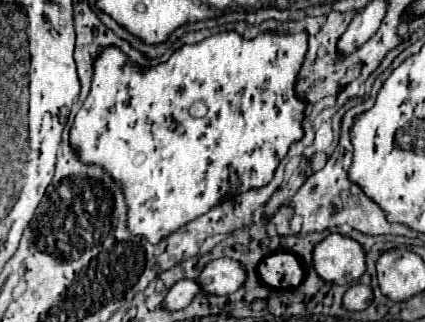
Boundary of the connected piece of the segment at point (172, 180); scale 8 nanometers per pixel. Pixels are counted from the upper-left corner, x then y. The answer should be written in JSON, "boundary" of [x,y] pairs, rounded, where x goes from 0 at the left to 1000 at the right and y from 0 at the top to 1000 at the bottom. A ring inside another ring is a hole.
{"boundary":[[[539,96],[459,140],[431,140],[393,196],[327,214],[322,202],[289,202],[299,177],[285,152],[252,146],[224,183],[214,289],[176,357],[167,450],[186,463],[191,500],[247,519],[266,556],[289,568],[304,637],[304,717],[346,736],[351,755],[374,755],[544,606],[544,575],[619,581],[642,556],[680,450],[713,425],[708,370],[718,320],[694,301],[689,264],[718,158],[722,102],[624,102],[581,127],[562,102]],[[459,314],[478,314],[492,332],[478,370],[445,357],[445,332]]]}

